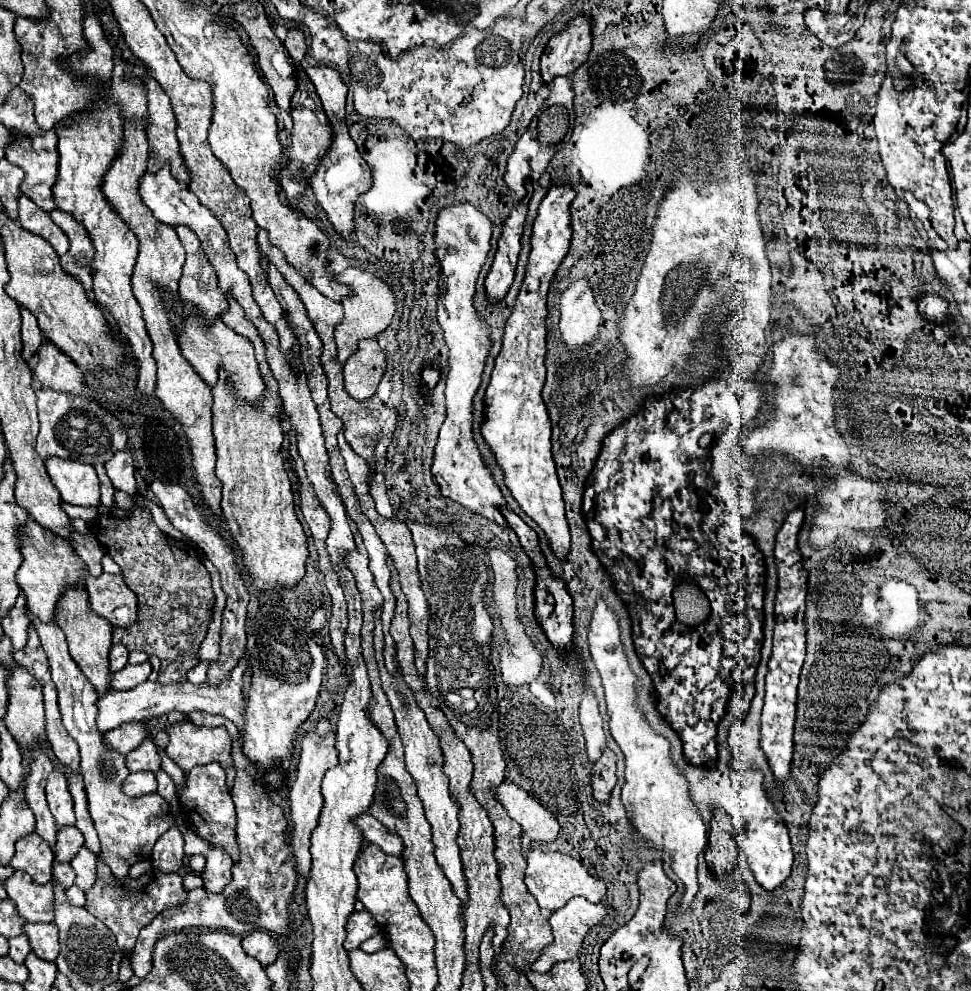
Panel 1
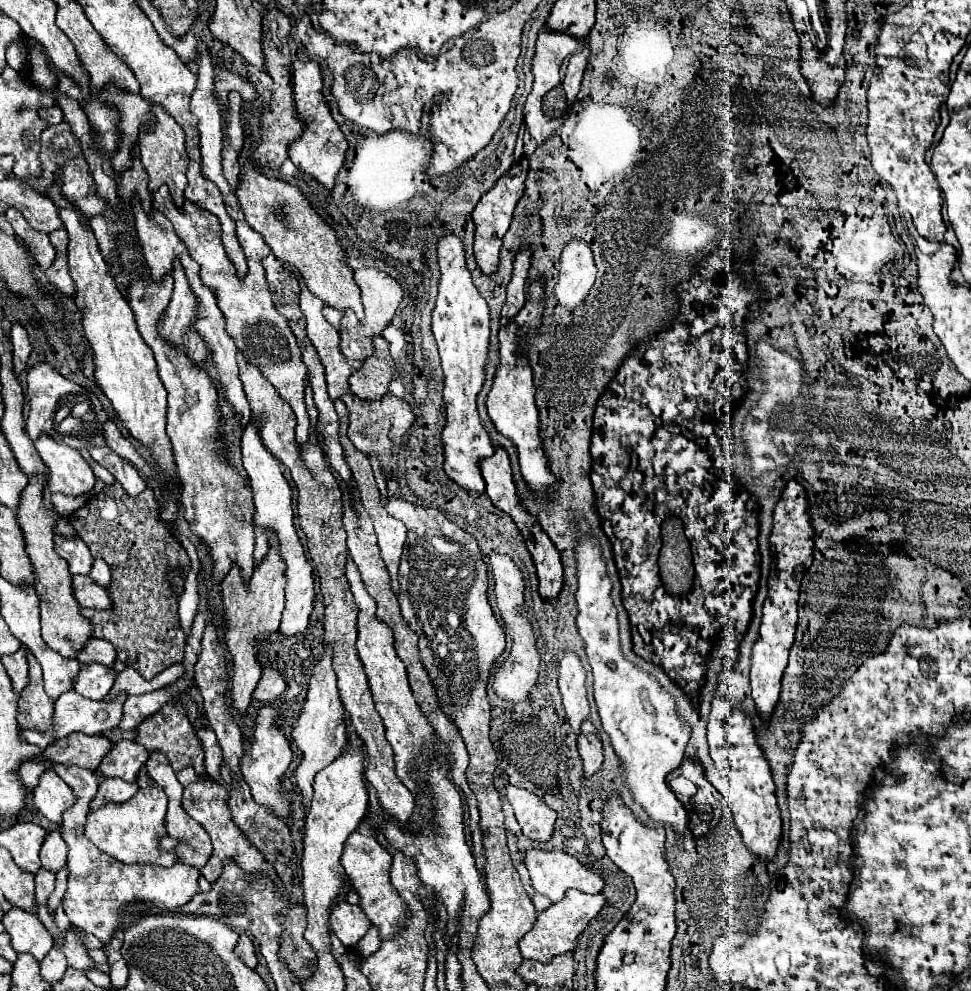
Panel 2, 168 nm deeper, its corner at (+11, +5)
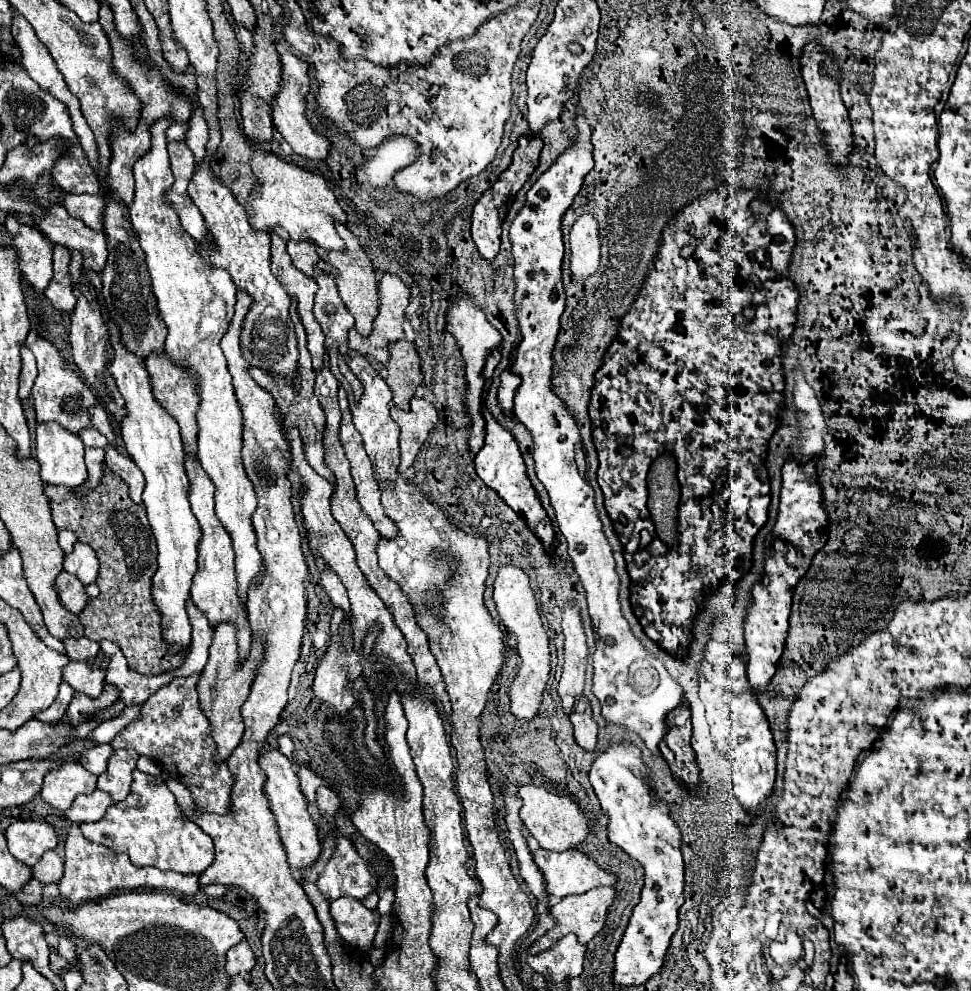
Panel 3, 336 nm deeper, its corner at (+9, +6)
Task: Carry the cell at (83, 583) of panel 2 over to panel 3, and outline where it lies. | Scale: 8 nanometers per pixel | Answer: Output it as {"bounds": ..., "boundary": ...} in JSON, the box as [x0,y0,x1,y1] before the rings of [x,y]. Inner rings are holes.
{"bounds":[56,571,88,613],"boundary":[[[66,571],[58,577],[56,591],[58,591],[58,597],[60,597],[62,605],[66,609],[70,609],[72,613],[80,613],[88,603],[88,595],[86,595],[86,589],[84,589],[82,581],[78,581],[78,577],[74,577]]]}

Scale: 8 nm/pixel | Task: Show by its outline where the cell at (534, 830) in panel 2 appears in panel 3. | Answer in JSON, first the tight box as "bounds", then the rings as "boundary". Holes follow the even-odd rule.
{"bounds":[518,785,590,851],"boundary":[[[522,785],[518,789],[518,797],[522,799],[520,819],[530,829],[532,837],[540,843],[540,847],[546,847],[552,851],[566,851],[586,839],[590,827],[580,807],[574,801],[548,793],[544,787],[536,787],[536,785]]]}

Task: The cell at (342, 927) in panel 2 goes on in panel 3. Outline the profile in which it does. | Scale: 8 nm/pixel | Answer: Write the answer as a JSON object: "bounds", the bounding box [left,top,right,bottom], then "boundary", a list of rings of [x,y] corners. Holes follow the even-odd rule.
{"bounds":[330,897,380,951],"boundary":[[[340,897],[330,903],[330,915],[344,941],[362,951],[372,947],[380,923],[378,911],[366,909],[358,899]]]}

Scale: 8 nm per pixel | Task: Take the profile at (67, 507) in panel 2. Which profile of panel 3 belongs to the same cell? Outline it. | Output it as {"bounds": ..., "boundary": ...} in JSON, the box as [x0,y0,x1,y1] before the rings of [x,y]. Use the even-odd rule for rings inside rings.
{"bounds":[74,449,104,493],"boundary":[[[86,449],[86,467],[88,467],[88,479],[80,487],[74,489],[74,493],[88,493],[102,481],[102,463],[104,463],[104,449]]]}

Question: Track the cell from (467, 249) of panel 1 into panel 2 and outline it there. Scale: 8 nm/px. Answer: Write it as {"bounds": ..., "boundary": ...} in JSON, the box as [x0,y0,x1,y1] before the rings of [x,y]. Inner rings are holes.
{"bounds":[432,234,494,492],"boundary":[[[448,234],[438,244],[438,264],[440,264],[440,286],[438,300],[432,314],[432,332],[438,342],[442,370],[444,370],[444,402],[446,402],[446,428],[442,430],[444,442],[444,470],[448,478],[466,490],[484,492],[484,478],[480,474],[480,458],[494,454],[490,434],[484,428],[478,410],[476,396],[486,380],[486,362],[490,346],[490,314],[486,300],[478,294],[472,284],[470,272],[464,260],[464,244],[458,236]]]}

